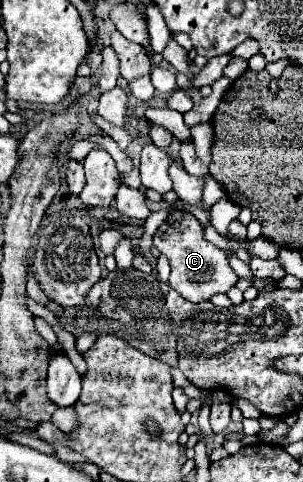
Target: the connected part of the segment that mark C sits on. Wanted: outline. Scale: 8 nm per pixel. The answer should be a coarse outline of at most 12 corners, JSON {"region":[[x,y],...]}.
{"region":[[171,214],[153,244],[169,286],[199,304],[239,280],[193,214]]}

